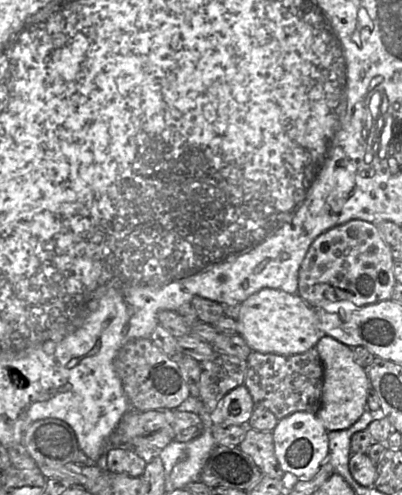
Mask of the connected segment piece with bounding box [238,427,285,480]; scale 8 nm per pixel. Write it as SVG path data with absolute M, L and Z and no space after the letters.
M249 427L238 447L253 459L264 476L283 479L285 472L275 457L271 431L257 431Z

